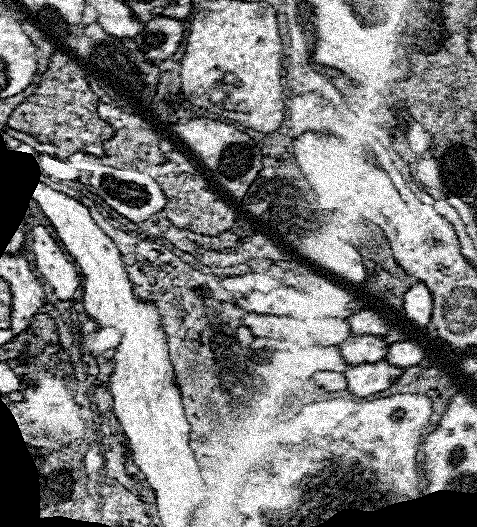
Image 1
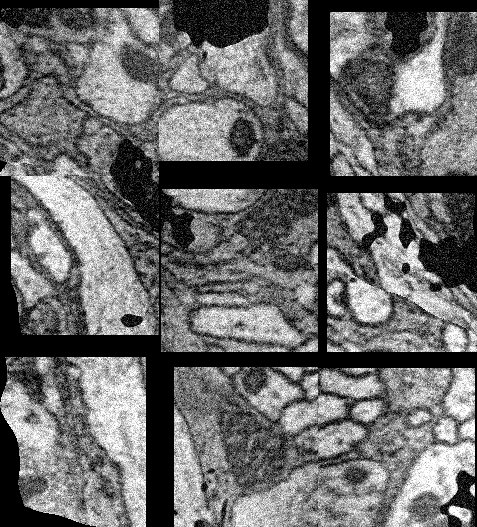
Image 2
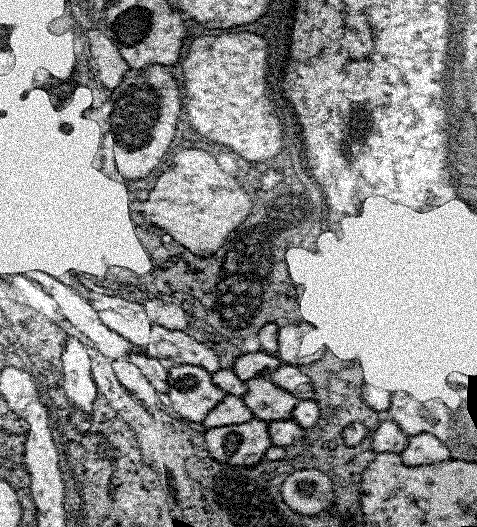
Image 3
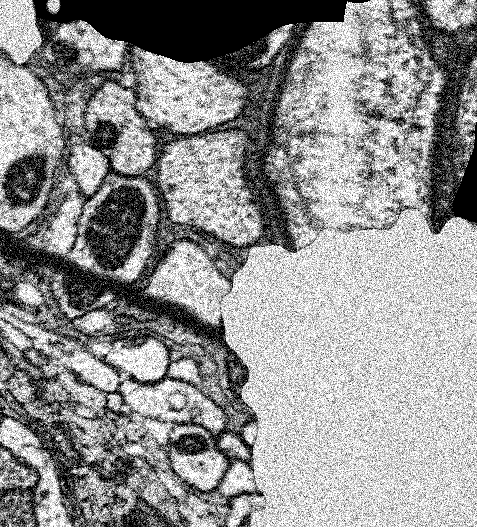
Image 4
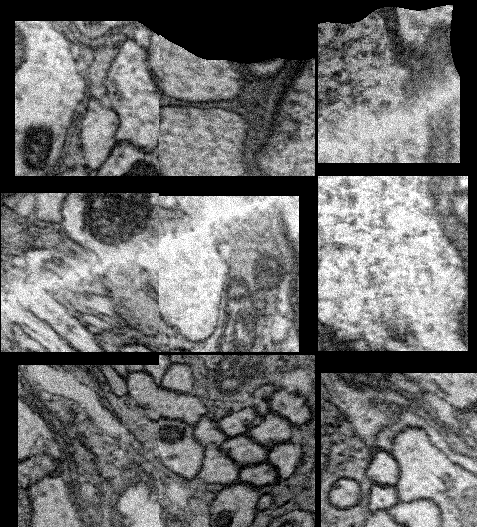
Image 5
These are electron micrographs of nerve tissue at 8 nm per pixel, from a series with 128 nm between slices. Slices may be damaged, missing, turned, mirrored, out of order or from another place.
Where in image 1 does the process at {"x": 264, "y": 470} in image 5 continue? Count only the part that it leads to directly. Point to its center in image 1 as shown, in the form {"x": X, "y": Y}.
{"x": 365, "y": 380}

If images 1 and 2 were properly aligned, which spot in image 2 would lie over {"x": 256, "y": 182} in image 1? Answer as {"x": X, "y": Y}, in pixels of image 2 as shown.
{"x": 262, "y": 144}

